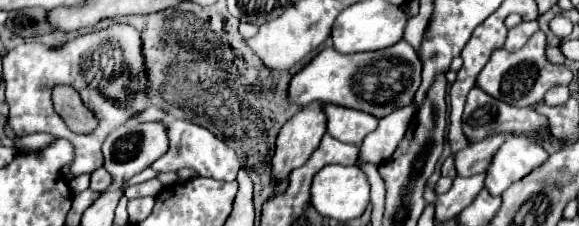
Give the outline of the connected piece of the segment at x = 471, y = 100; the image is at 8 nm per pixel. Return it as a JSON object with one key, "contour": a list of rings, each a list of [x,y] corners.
{"contour":[[[476,86],[470,90],[468,100],[466,100],[466,108],[464,108],[464,114],[462,114],[462,130],[474,142],[482,140],[484,136],[496,134],[496,132],[522,132],[522,134],[534,132],[534,130],[538,130],[546,124],[548,124],[548,120],[544,116],[540,116],[534,108],[508,106],[506,102],[488,96],[482,88],[476,88]]]}

